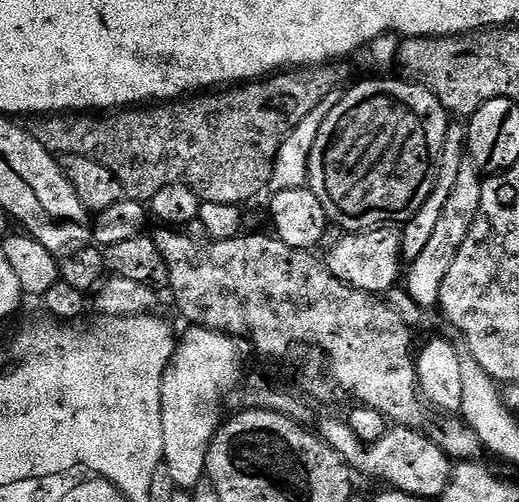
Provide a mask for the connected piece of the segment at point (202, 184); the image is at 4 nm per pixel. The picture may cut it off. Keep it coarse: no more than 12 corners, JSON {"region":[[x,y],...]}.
{"region":[[293,68],[183,100],[44,116],[52,154],[136,202],[170,184],[243,207],[345,85]]}

